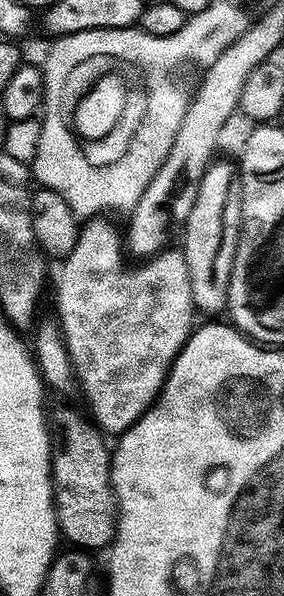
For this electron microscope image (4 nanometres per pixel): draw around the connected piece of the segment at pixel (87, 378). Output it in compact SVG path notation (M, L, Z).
M92 218L81 227L80 237L70 250L70 254L59 261L50 280L56 283L56 313L55 319L58 321L60 332L63 336L64 344L68 348L69 358L72 360L73 370L78 381L79 391L86 399L92 403L92 410L96 414L94 420L105 433L119 434L124 432L136 421L148 407L156 401L160 395L160 389L164 387L164 380L168 376L168 371L172 368L174 358L182 350L182 346L188 341L189 336L194 331L192 316L194 309L192 306L192 295L190 294L190 270L186 270L186 258L179 247L169 246L163 252L147 257L143 262L136 262L133 268L124 268L125 249L122 247L122 236L116 233L116 228L112 224L107 224L104 218Z

